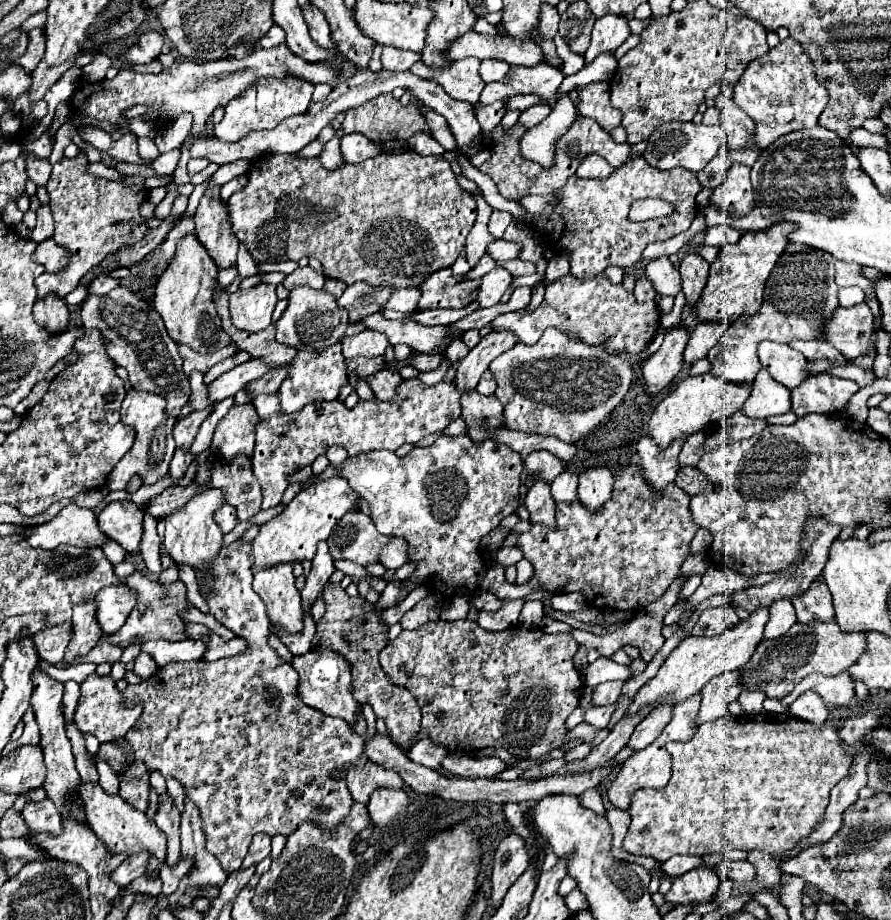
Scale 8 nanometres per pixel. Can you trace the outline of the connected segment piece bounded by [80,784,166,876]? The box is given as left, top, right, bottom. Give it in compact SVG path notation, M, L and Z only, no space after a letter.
M80 784L80 796L86 808L88 824L96 832L96 836L104 842L104 846L112 854L126 854L126 856L132 856L138 852L150 852L146 874L158 876L166 858L166 836L162 834L162 830L158 830L158 826L154 826L154 822L148 820L144 812L138 812L120 796L106 794L98 784Z

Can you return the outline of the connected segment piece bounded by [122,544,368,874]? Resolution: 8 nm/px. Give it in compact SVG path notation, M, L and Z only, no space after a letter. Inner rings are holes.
M230 544L230 546L222 548L218 558L214 558L214 562L210 562L210 576L212 576L210 594L202 594L202 596L204 596L204 600L206 600L206 604L210 608L210 614L222 625L232 630L236 636L246 638L250 648L246 652L242 652L242 654L236 654L236 656L230 656L230 658L220 658L220 660L214 660L214 662L208 662L208 660L170 662L170 664L158 668L152 678L148 678L148 680L144 680L144 682L140 682L136 686L126 686L122 690L124 706L134 706L134 702L142 702L144 704L144 710L142 710L138 722L134 724L134 730L130 730L130 734L126 734L126 746L128 744L132 746L130 750L134 750L134 762L142 760L146 764L148 774L154 774L154 770L158 770L164 778L166 776L174 776L184 786L186 798L190 798L198 806L198 812L200 812L200 818L202 818L202 830L206 834L206 850L210 850L210 854L214 854L220 860L224 872L228 872L228 874L236 872L240 868L242 858L246 856L254 834L258 834L258 832L264 832L268 836L276 836L276 834L290 836L302 822L316 824L316 826L320 826L322 830L328 830L328 832L332 832L338 826L342 826L342 822L350 814L352 796L348 792L346 778L334 778L332 774L344 770L346 764L352 764L354 768L358 768L358 766L364 766L368 762L366 752L364 752L364 738L354 734L354 730L350 730L350 726L346 726L346 722L342 722L342 718L330 718L326 714L318 716L318 710L308 708L306 704L298 702L300 700L298 698L298 672L288 662L284 662L266 644L266 636L270 632L270 622L268 622L266 606L264 606L262 598L252 588L252 572L250 572L250 564L252 562L248 558L248 552L250 552L250 544ZM240 800L250 800L252 802L252 822L250 822L250 808L248 808L250 802L244 802L244 814L242 814L242 802Z

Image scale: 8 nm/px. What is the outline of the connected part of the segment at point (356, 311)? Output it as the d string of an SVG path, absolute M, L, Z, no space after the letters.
M356 282L346 288L346 292L340 296L338 306L348 310L350 322L362 320L374 312L378 312L386 300L390 298L394 290L390 286L380 286L380 288L370 288L364 282Z

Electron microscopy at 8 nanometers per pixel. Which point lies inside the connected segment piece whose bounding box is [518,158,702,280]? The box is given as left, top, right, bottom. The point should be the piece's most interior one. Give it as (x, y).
(590, 217)

